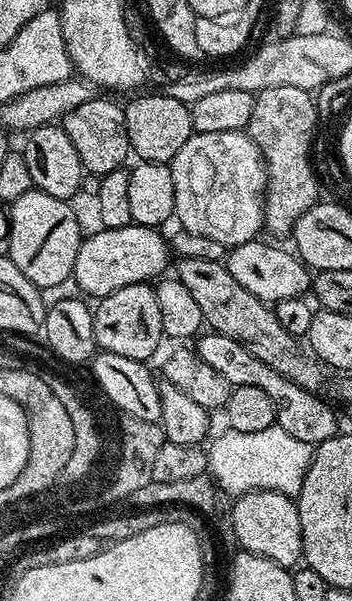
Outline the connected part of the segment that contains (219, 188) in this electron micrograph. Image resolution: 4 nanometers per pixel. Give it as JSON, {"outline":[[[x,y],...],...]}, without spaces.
{"outline":[[[193,132],[168,164],[176,187],[174,217],[185,232],[216,239],[227,247],[248,243],[263,232],[266,162],[249,132]]]}

